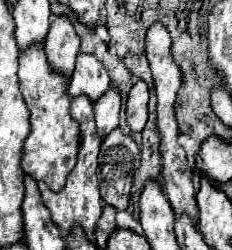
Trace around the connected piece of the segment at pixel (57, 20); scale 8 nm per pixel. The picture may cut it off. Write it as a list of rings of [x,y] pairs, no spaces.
[[[54,16],[50,30],[46,34],[46,56],[56,72],[70,76],[74,70],[74,60],[80,50],[80,38],[68,16]]]

